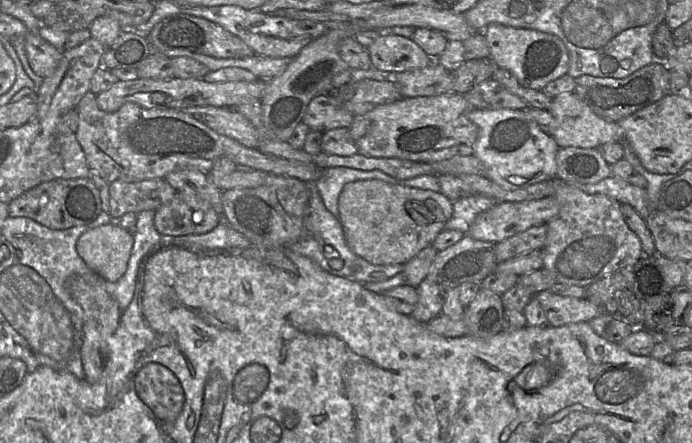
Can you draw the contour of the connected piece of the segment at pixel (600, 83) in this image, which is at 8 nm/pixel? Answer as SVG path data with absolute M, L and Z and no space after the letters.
M653 61L621 79L581 75L575 78L574 82L573 93L582 102L599 117L617 123L672 93L669 84L668 65L662 61Z

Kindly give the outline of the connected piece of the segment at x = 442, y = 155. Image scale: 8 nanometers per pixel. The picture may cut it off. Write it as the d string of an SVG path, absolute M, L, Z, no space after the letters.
M456 92L402 98L379 105L365 115L354 116L349 133L361 154L375 158L433 163L454 156L469 156L473 155L473 145L478 137L477 126L468 119L472 109L476 108L466 96Z

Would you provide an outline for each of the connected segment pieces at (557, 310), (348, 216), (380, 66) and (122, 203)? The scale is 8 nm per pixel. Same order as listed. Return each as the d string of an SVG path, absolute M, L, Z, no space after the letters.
M549 290L535 295L547 317L547 324L560 327L566 324L590 322L602 314L595 304L586 298L562 297Z
M381 180L347 184L338 199L339 216L346 241L359 257L374 265L405 264L421 250L432 245L453 214L453 202L441 192L389 184Z
M383 32L367 47L373 68L390 73L428 66L434 59L411 39Z
M148 179L139 182L121 182L115 181L109 183L110 210L111 217L121 217L128 212L136 214L145 211L156 211L161 206L170 202L176 193L171 185L165 179Z

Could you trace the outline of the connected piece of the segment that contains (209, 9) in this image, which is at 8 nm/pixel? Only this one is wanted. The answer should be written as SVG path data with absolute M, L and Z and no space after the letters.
M162 1L159 3L157 11L144 24L141 33L138 34L147 37L157 23L177 13L186 13L212 21L239 37L255 54L271 58L292 59L296 57L305 46L327 32L327 27L324 23L275 16L273 14L263 13L259 9L247 10L237 5L179 5L173 1Z

